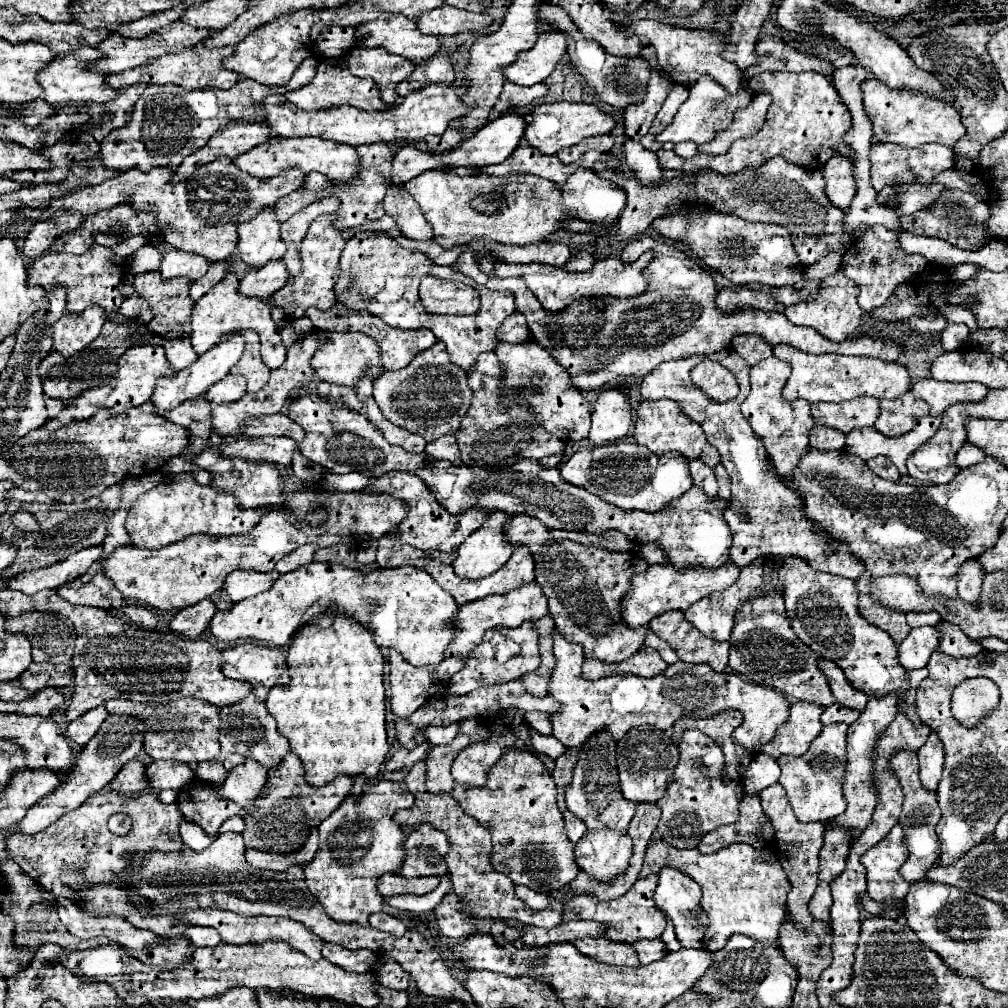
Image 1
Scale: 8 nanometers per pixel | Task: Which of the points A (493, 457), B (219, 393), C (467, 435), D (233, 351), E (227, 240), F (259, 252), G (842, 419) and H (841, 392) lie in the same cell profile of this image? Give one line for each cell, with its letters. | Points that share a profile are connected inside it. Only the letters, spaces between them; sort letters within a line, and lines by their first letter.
A C
B
D
E
F
G
H

